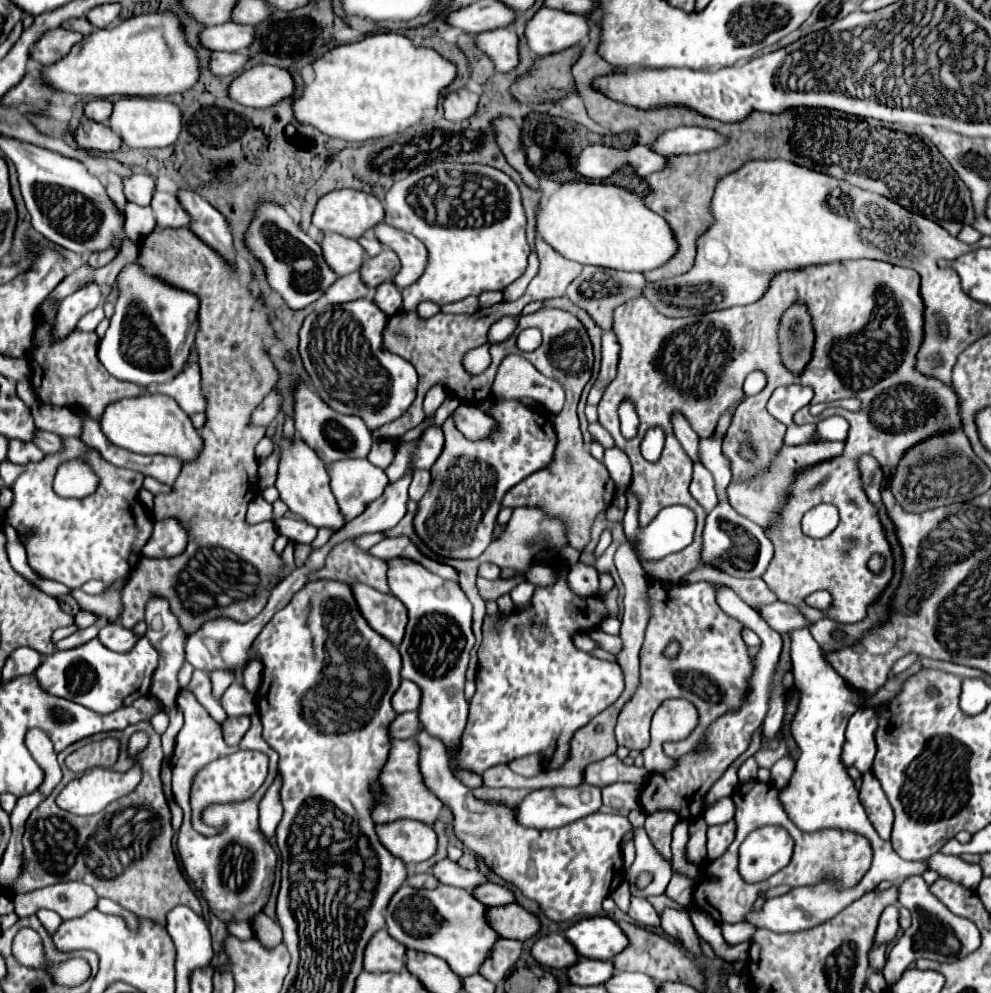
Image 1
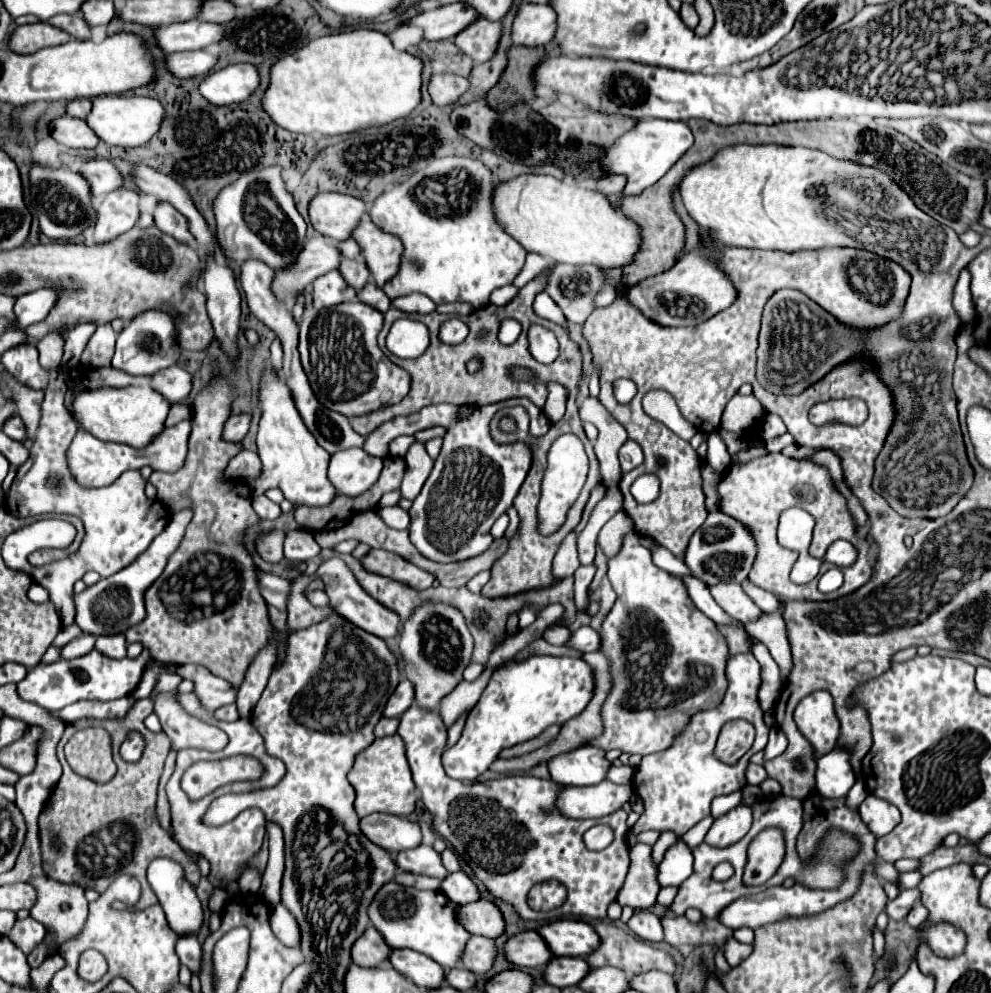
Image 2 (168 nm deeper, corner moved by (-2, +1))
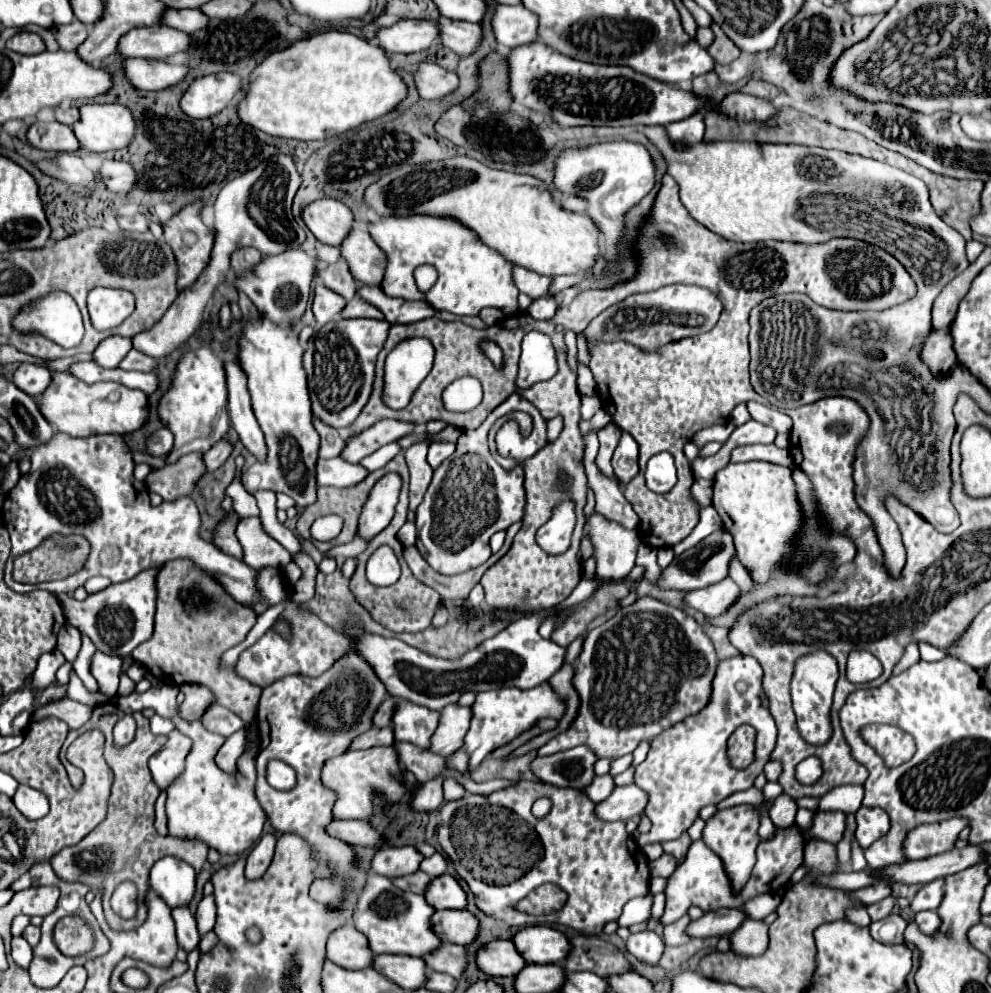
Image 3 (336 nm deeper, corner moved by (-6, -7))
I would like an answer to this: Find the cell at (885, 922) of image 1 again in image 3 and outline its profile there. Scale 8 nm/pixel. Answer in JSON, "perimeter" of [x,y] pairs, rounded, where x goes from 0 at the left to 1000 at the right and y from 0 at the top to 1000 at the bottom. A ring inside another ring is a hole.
{"perimeter":[[[949,884],[932,890],[918,908],[918,914],[916,914],[918,920],[926,920],[930,916],[945,916],[951,908],[951,900],[953,900],[951,892],[953,892],[953,886],[949,886]]]}

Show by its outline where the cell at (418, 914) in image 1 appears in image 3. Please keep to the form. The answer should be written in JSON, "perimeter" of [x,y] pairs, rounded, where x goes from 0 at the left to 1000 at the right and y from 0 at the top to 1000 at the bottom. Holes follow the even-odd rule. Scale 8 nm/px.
{"perimeter":[[[373,880],[357,916],[357,931],[365,941],[371,943],[377,961],[410,961],[426,965],[446,953],[446,947],[436,937],[438,918],[440,916],[430,908],[428,902],[402,896],[396,886],[383,880]]]}

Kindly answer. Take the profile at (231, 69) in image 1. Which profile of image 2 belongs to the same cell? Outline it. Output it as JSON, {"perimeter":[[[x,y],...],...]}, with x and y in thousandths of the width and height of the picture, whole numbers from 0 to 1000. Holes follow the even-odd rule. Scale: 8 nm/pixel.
{"perimeter":[[[198,50],[198,52],[178,52],[170,54],[165,58],[168,70],[178,77],[178,79],[196,79],[196,77],[206,77],[210,75],[216,64],[220,62],[218,56]]]}

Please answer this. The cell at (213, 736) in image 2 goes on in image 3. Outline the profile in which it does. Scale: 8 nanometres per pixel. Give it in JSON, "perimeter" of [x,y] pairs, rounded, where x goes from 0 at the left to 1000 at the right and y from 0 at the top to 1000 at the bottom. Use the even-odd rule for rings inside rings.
{"perimeter":[[[174,735],[170,739],[170,747],[165,749],[165,753],[155,763],[151,763],[151,777],[161,796],[168,796],[170,788],[174,788],[174,783],[178,783],[182,775],[186,775],[186,765],[192,753],[194,745],[184,737]]]}

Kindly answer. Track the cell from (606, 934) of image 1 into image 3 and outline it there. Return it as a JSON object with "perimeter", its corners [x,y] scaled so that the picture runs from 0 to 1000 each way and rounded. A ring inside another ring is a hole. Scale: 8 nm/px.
{"perimeter":[[[533,933],[525,937],[517,949],[521,949],[529,967],[537,971],[563,971],[577,959],[575,947],[565,937],[553,933]]]}

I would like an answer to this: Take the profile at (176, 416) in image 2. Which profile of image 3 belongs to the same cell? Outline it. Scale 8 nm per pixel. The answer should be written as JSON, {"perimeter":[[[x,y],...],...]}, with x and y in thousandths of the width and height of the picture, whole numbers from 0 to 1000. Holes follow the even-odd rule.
{"perimeter":[[[161,431],[147,443],[147,453],[155,459],[163,459],[163,457],[174,453],[174,443],[176,443],[176,439],[172,437],[172,433]]]}

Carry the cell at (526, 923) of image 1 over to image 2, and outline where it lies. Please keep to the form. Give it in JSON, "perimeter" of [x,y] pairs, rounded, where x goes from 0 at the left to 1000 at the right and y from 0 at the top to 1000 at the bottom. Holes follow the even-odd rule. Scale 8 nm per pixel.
{"perimeter":[[[482,906],[476,910],[464,912],[460,916],[464,920],[464,931],[474,941],[490,943],[490,945],[503,945],[509,939],[509,924],[498,908],[494,906]]]}

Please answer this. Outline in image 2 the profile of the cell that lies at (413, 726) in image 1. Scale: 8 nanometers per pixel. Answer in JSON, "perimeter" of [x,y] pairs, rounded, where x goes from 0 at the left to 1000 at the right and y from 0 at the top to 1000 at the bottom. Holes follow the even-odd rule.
{"perimeter":[[[383,723],[383,727],[377,733],[377,739],[385,743],[385,741],[400,739],[400,735],[402,735],[402,723]]]}

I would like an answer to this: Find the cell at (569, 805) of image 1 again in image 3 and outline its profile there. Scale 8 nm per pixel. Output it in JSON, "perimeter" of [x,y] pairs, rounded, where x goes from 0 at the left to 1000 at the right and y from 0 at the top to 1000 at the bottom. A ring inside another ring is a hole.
{"perimeter":[[[634,790],[620,794],[620,798],[612,806],[601,810],[599,818],[609,828],[636,826],[650,816],[652,808],[654,804],[650,802],[650,796],[646,796],[642,790]]]}

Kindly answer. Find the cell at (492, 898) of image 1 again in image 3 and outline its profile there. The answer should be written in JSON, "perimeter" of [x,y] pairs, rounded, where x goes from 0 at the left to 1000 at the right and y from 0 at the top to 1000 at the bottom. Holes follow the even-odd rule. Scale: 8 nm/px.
{"perimeter":[[[446,880],[444,884],[438,884],[436,892],[432,892],[432,900],[428,900],[428,904],[440,916],[462,916],[462,914],[472,912],[470,898],[462,890],[462,886],[454,880]]]}

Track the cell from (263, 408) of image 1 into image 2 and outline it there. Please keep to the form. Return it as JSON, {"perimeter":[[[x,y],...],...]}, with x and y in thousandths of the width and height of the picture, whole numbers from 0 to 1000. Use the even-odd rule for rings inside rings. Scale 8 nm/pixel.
{"perimeter":[[[242,417],[242,419],[234,419],[230,421],[230,425],[226,427],[224,433],[224,441],[228,441],[228,445],[242,445],[252,429],[252,417]]]}

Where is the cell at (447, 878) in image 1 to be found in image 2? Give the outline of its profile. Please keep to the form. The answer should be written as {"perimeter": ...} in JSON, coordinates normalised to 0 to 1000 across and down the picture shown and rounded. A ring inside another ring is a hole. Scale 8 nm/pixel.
{"perimeter":[[[422,852],[420,856],[408,856],[400,858],[398,868],[402,876],[410,876],[416,880],[430,880],[438,884],[450,884],[452,876],[448,876],[444,868],[444,860],[434,852]]]}

